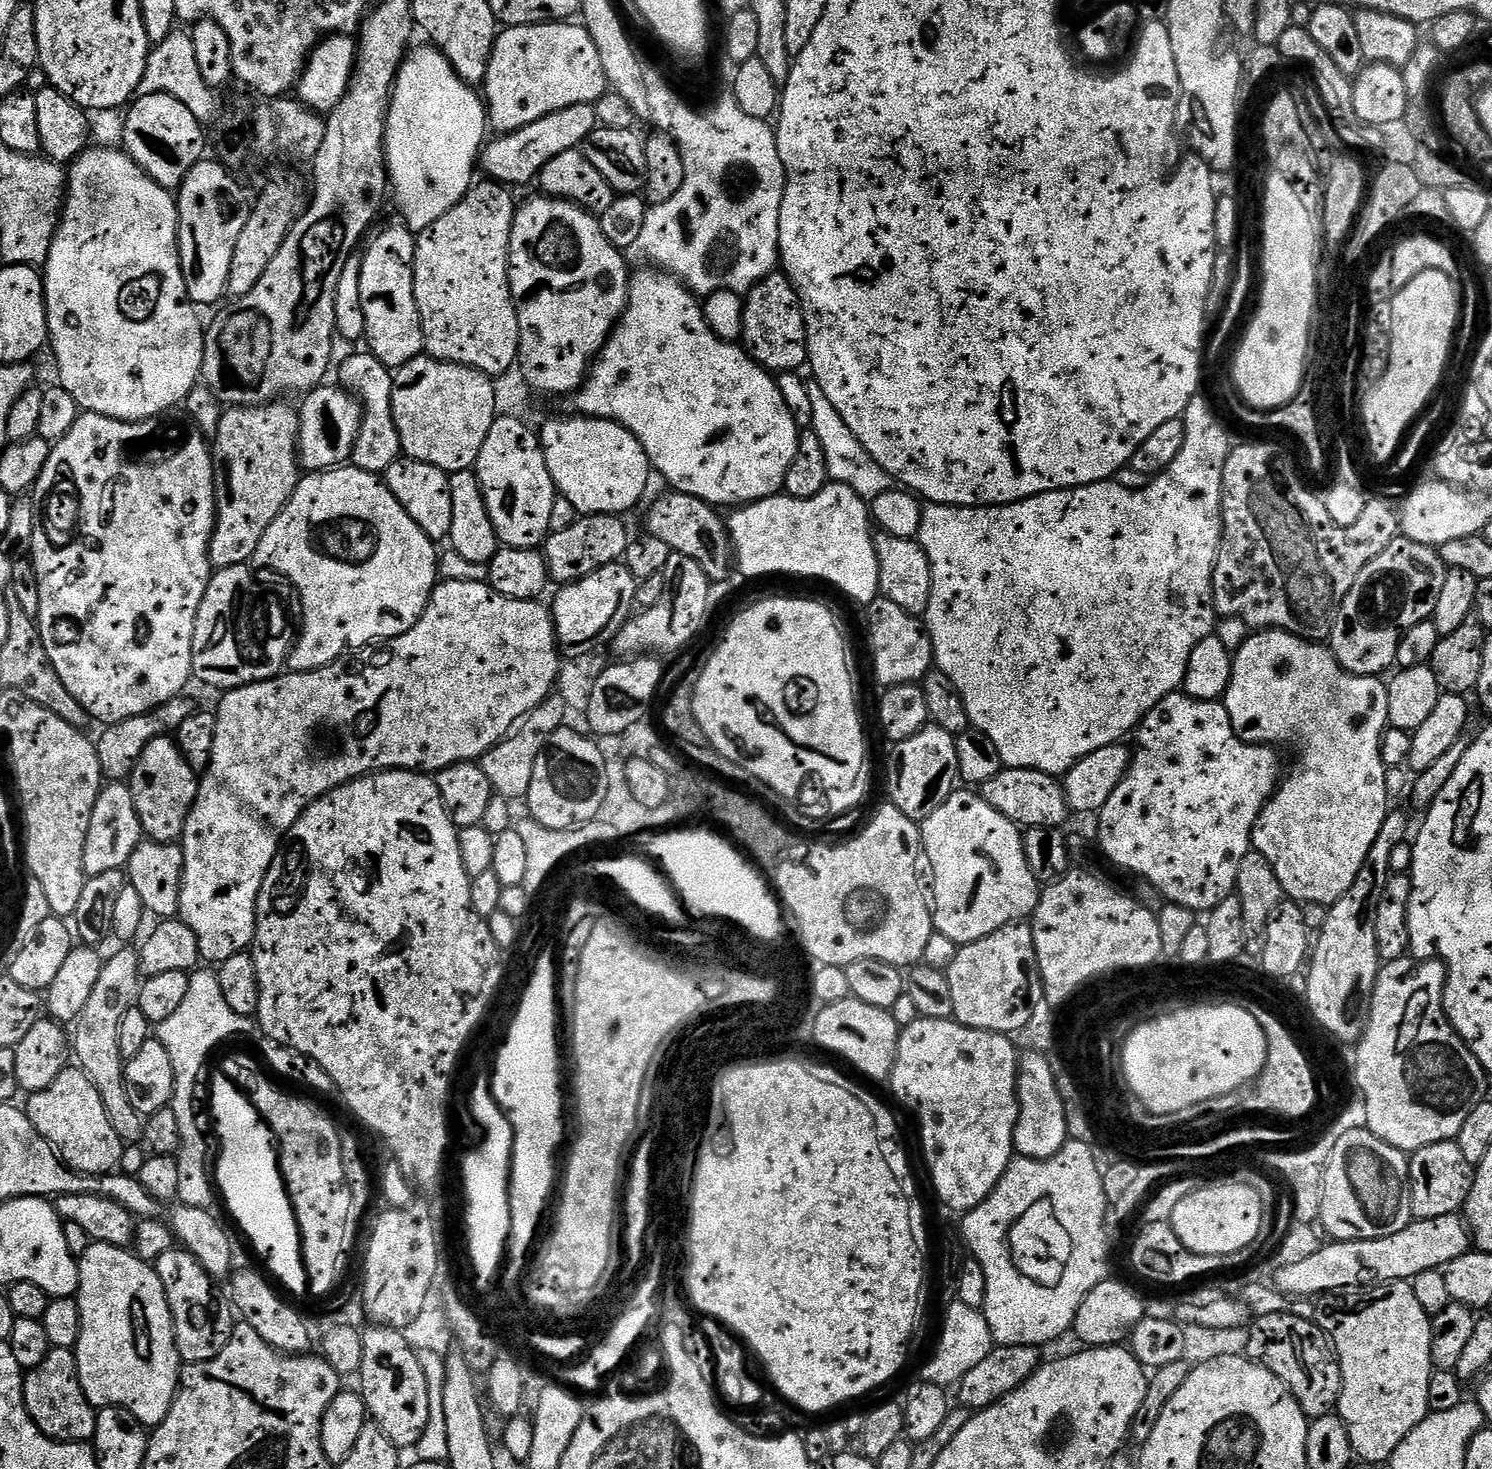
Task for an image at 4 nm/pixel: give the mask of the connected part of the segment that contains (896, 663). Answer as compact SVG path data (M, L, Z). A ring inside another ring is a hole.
M883 598L873 600L866 612L869 612L868 636L872 639L872 668L880 686L893 688L923 681L924 675L934 668L927 627L917 617L906 614L902 606Z

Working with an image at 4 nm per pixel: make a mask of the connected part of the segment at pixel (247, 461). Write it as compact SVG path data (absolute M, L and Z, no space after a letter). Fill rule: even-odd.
M273 402L271 404L258 404L255 406L232 406L224 411L222 422L214 434L214 451L212 454L212 463L216 465L216 525L208 543L208 557L213 569L229 568L239 564L248 564L251 561L254 550L258 550L258 542L262 542L262 534L266 534L266 530L270 530L270 522L274 522L274 518L278 518L278 514L282 514L282 510L290 502L294 490L300 485L302 469L298 455L299 447L300 413L295 407L291 408L288 402Z

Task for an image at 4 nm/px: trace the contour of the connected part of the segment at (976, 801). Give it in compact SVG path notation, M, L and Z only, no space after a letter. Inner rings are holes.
M953 791L952 796L946 798L946 802L942 802L942 806L938 806L938 810L934 810L934 814L930 814L922 821L920 824L920 839L922 841L923 855L925 857L928 855L928 864L932 867L930 907L932 909L932 922L935 931L946 934L946 938L950 938L958 946L963 946L970 942L978 942L978 938L986 938L1007 924L1027 921L1032 913L1036 911L1042 888L1034 878L1034 874L1030 874L1030 870L1028 869L1026 854L1024 853L1024 832L1020 825L1010 822L1010 818L1006 818L1006 814L998 814L998 810L994 810L994 806L990 806L990 802L983 800L975 791L960 791Z

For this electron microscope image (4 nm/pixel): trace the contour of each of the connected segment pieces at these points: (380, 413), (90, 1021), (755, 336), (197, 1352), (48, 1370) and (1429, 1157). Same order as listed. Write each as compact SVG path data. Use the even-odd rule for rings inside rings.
M367 350L356 352L344 360L343 387L359 400L360 407L364 410L350 464L358 470L369 472L371 476L383 477L384 472L390 470L390 466L394 466L394 462L402 456L398 426L394 426L394 410L392 409L393 375L393 369L378 362L378 358Z
M124 946L121 952L110 955L104 961L104 969L102 974L98 974L98 983L94 985L94 990L90 993L90 999L86 1001L82 1014L74 1022L74 1029L70 1036L70 1048L74 1053L75 1063L81 1072L84 1072L94 1086L94 1090L98 1090L98 1094L102 1098L102 1106L106 1106L106 1118L110 1118L110 1126L114 1126L114 1134L118 1134L118 1138L124 1141L125 1145L139 1145L144 1139L144 1121L145 1117L138 1114L138 1110L134 1110L134 1106L130 1106L130 1098L126 1098L126 1086L124 1085L124 1066L125 1061L122 1058L122 1050L118 1046L118 1026L120 1020L126 1015L126 1010L137 1007L140 999L140 986L142 977L140 974L140 954L135 947Z
M783 271L772 272L744 296L742 347L765 372L801 371L808 364L806 318L796 288Z
M174 1246L154 1262L158 1278L166 1290L170 1314L176 1331L178 1354L184 1364L206 1362L217 1356L230 1342L234 1327L234 1308L229 1297L216 1289L217 1281L183 1246Z
M53 1348L39 1366L24 1374L24 1401L34 1426L62 1444L88 1444L94 1438L97 1409L86 1398L78 1378L78 1362L71 1348Z
M1455 1140L1434 1142L1411 1153L1408 1156L1408 1181L1412 1219L1425 1220L1457 1215L1470 1198L1475 1177L1474 1165L1466 1162L1466 1157L1462 1155L1462 1150Z

